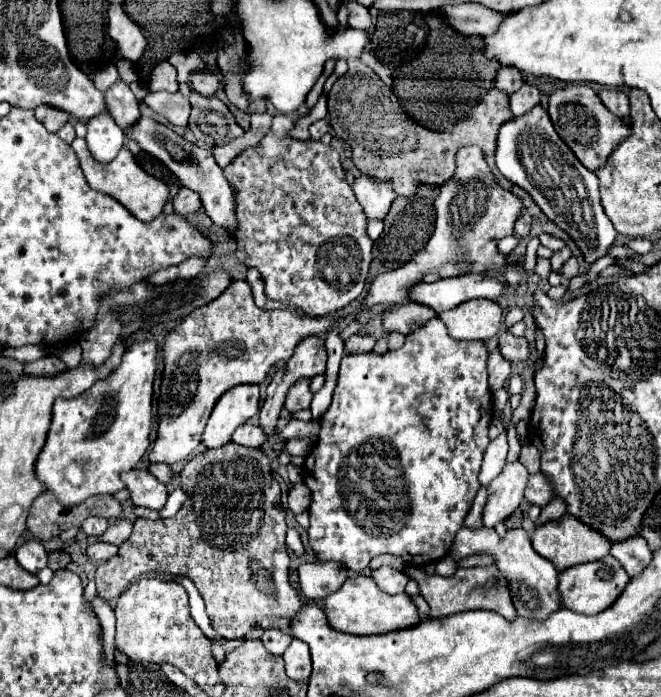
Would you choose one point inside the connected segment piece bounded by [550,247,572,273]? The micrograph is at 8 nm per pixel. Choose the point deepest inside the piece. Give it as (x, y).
(560, 257)

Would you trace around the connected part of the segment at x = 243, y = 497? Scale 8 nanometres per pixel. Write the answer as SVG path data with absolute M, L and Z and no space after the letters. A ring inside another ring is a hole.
M226 443L220 449L206 449L192 457L178 473L180 487L186 491L186 501L180 511L170 519L134 521L132 535L120 545L118 555L106 561L96 571L98 595L106 601L118 599L118 595L136 579L150 573L186 575L198 587L210 625L226 639L242 639L250 629L282 629L288 631L288 619L300 609L300 597L288 583L290 557L286 551L286 511L282 507L282 491L272 477L268 455L260 447L244 447L238 443Z

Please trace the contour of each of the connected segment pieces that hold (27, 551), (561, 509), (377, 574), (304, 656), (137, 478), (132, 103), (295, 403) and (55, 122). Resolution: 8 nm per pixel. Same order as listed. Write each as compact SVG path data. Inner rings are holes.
M26 541L24 545L20 545L16 549L16 559L18 563L30 571L30 573L38 573L40 569L46 567L46 559L48 559L48 553L44 549L44 545L40 541Z
M561 497L554 498L546 507L541 510L541 514L536 520L536 525L541 525L548 521L553 521L566 513L566 503Z
M380 567L380 569L374 569L372 571L372 579L376 581L376 585L390 593L390 595L396 595L396 593L402 593L404 587L406 587L406 581L408 577L398 571L398 569L392 569L392 567Z
M292 639L290 647L284 651L282 659L286 663L288 677L298 679L298 681L308 681L308 677L312 673L312 661L310 661L310 649L304 641Z
M132 469L122 475L126 489L130 491L130 499L134 505L142 505L148 509L162 509L166 503L168 491L166 485L152 477L146 469Z
M116 81L114 85L110 85L104 93L104 99L106 99L106 105L108 105L108 111L112 113L116 125L126 133L128 129L132 129L140 117L142 117L142 111L140 111L140 103L136 101L136 97L132 95L130 87L124 83L124 81Z
M298 379L288 395L286 395L286 403L284 407L290 411L290 413L296 413L300 409L308 409L310 407L310 401L312 401L312 391L310 391L310 379Z
M40 105L40 107L34 109L34 113L36 113L36 119L38 119L48 131L54 131L54 133L70 119L70 115L68 115L66 111L56 109L56 107L50 107L50 105Z

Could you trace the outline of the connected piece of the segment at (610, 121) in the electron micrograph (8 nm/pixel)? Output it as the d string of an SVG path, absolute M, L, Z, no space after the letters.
M570 85L554 91L548 99L548 115L556 133L590 171L604 165L612 147L630 135L630 127L604 107L594 89L588 85Z

